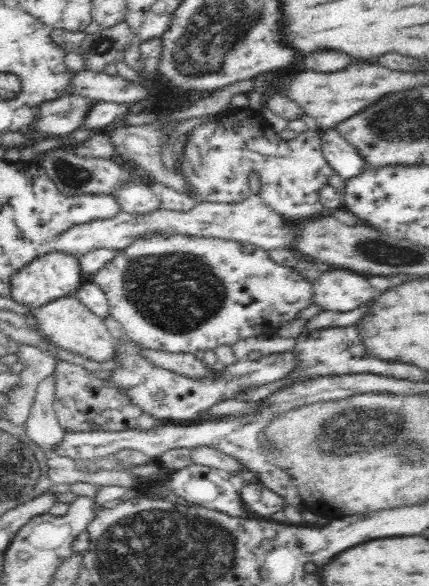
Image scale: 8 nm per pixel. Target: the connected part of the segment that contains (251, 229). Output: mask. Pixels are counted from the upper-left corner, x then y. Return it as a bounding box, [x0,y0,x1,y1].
[36,190,299,259]

